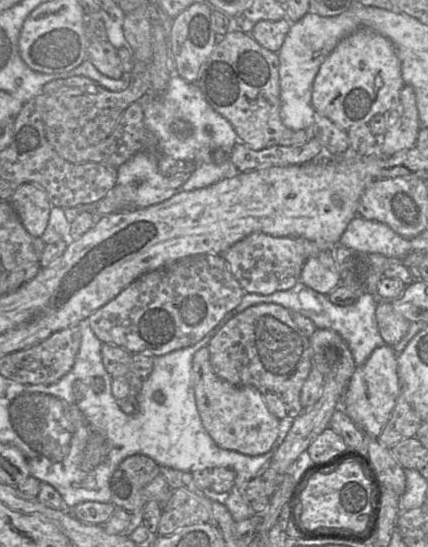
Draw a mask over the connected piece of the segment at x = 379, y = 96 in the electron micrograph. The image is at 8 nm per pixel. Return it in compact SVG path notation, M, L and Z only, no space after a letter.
M358 30L341 40L322 62L313 81L312 106L348 131L367 125L375 115L387 114L403 86L401 64L392 42L374 31Z

